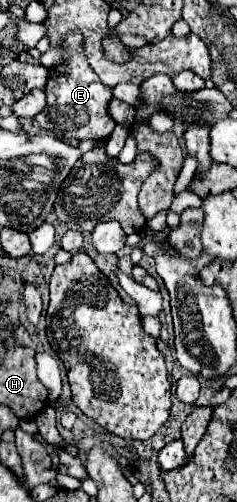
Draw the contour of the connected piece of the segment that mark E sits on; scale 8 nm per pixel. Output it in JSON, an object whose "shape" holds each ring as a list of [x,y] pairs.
{"shape":[[[72,34],[72,38],[64,42],[64,48],[68,50],[68,56],[60,66],[50,68],[46,84],[48,106],[40,114],[36,114],[36,122],[52,138],[58,140],[106,140],[116,128],[116,122],[108,114],[112,88],[104,86],[100,78],[96,78],[96,72],[88,66],[88,60],[84,58],[82,42],[80,38],[76,38],[76,34]]]}

